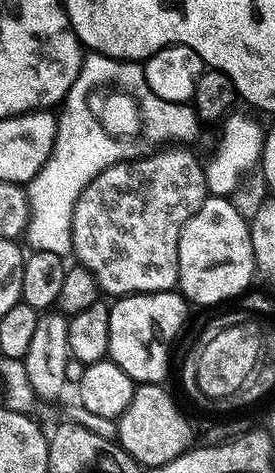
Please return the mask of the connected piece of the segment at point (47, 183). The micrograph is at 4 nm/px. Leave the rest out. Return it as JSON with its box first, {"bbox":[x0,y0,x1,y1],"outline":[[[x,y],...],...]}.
{"bbox":[25,52,201,257],"outline":[[[99,52],[84,55],[83,68],[73,82],[69,94],[63,99],[63,113],[60,111],[57,116],[59,129],[53,144],[53,154],[49,154],[49,162],[45,162],[41,171],[25,185],[27,201],[31,206],[31,219],[27,222],[25,233],[28,249],[66,257],[72,251],[71,223],[75,204],[81,198],[85,186],[89,186],[89,182],[93,182],[97,174],[114,164],[122,164],[125,160],[138,160],[140,156],[151,156],[171,145],[183,146],[186,145],[183,144],[186,140],[196,138],[199,128],[201,129],[201,121],[195,115],[194,107],[181,110],[181,114],[171,114],[177,116],[177,120],[171,124],[151,124],[151,116],[137,116],[141,110],[133,108],[137,106],[137,98],[133,98],[137,96],[135,76],[144,71],[144,65],[134,60],[115,60],[111,56],[102,56]]]}

